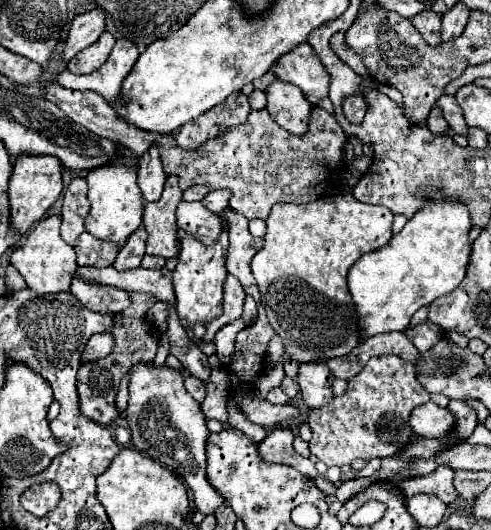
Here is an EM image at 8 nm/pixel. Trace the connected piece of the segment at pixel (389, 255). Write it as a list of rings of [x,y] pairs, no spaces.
[[[432,201],[382,249],[366,253],[352,265],[348,271],[348,291],[356,305],[360,339],[404,331],[420,307],[448,295],[462,283],[470,257],[470,227],[468,209],[462,203]]]

